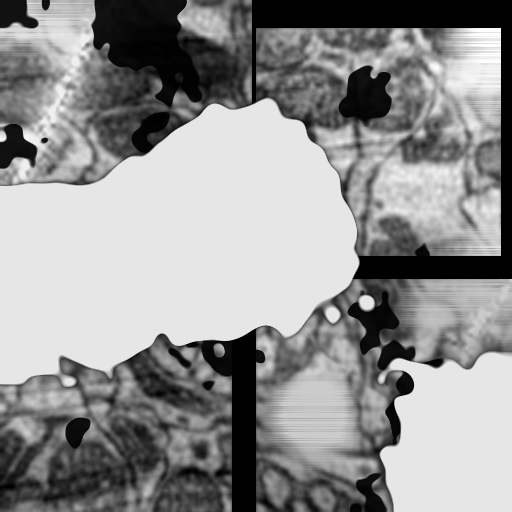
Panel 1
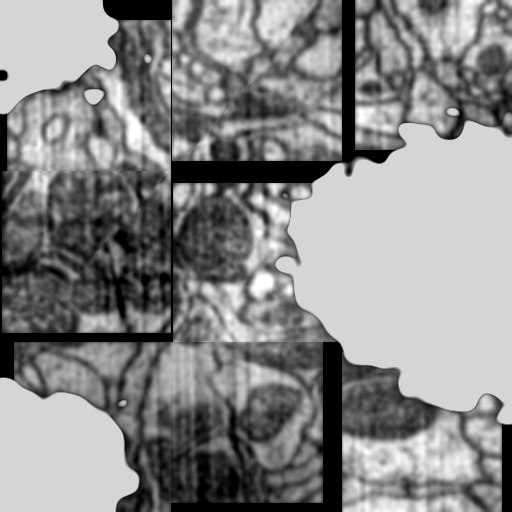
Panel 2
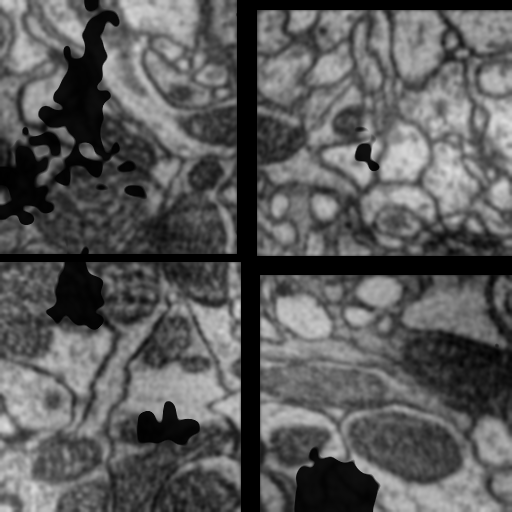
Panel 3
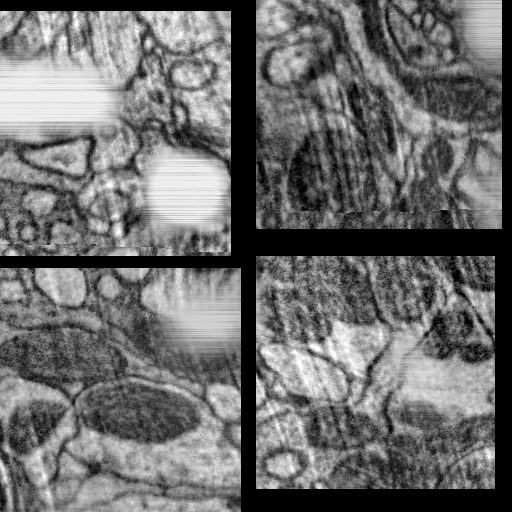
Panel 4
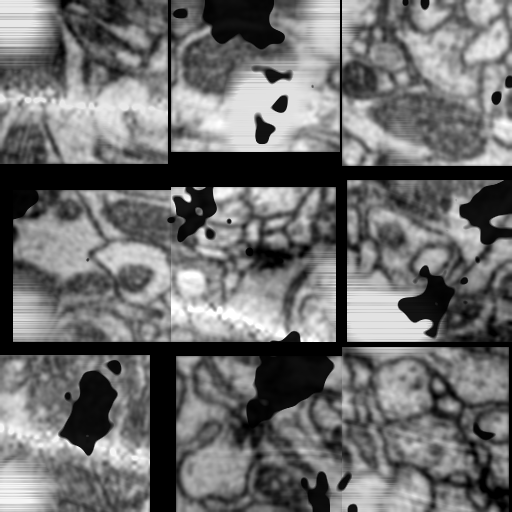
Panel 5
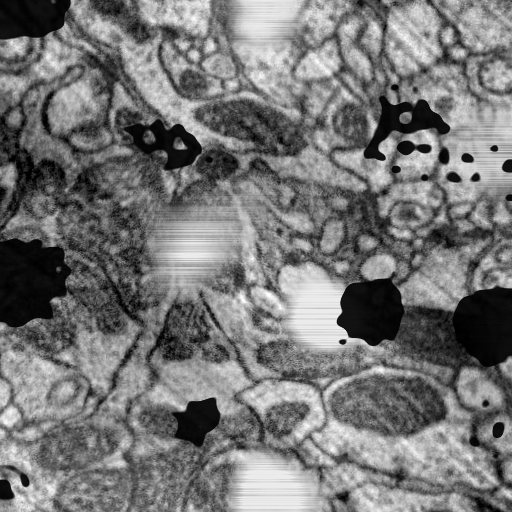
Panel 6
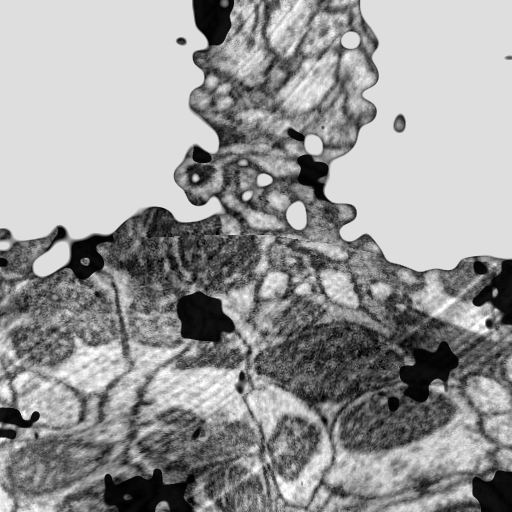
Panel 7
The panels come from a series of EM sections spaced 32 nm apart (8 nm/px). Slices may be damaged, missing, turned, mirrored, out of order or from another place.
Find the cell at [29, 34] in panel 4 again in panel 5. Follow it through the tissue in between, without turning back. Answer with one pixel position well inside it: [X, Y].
[487, 2]

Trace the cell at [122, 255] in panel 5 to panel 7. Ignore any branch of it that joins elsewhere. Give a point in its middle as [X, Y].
[291, 451]

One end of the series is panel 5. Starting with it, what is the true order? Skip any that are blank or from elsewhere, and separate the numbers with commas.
5, 6, 3, 4, 2, 7, 1

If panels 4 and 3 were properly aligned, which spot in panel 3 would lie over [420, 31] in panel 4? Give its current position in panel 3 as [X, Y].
[187, 75]

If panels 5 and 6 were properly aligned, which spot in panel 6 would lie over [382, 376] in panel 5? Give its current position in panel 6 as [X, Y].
[395, 24]

